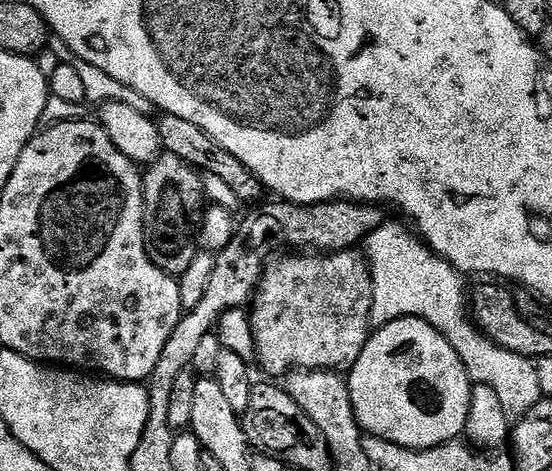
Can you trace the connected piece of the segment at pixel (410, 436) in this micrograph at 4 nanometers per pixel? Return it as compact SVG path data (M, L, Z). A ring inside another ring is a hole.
M399 317L389 325L379 326L364 344L362 355L358 355L346 380L361 430L401 445L403 449L433 449L455 442L466 427L474 382L458 351L454 351L447 339L421 317Z

